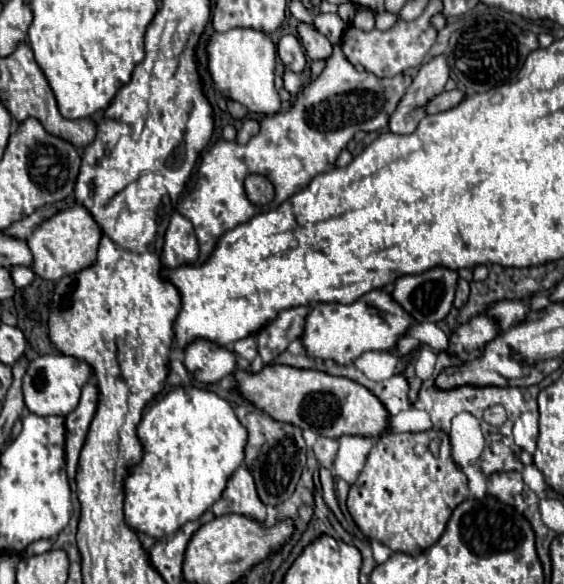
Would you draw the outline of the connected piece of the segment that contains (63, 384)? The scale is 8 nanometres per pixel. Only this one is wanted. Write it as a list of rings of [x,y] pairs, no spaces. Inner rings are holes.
[[[64,353],[36,357],[34,361],[28,363],[26,375],[22,379],[22,393],[24,393],[26,407],[36,415],[64,415],[66,417],[78,405],[80,391],[92,377],[92,373],[94,371],[86,361],[64,355]]]

